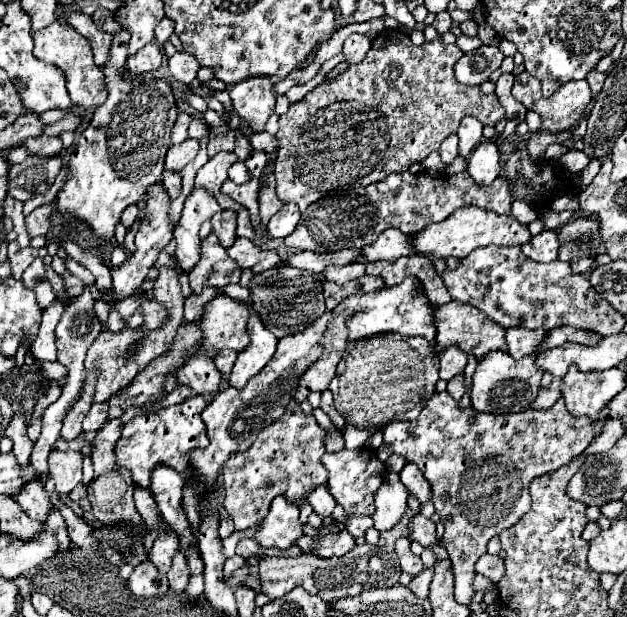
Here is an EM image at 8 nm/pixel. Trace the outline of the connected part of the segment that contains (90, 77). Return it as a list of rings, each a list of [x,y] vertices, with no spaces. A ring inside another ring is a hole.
[[[54,22],[38,32],[32,32],[32,38],[34,38],[34,56],[38,60],[58,66],[64,72],[68,80],[68,92],[74,104],[88,110],[88,108],[102,104],[102,100],[106,100],[106,90],[102,88],[102,68],[94,64],[92,46],[88,38],[78,34],[68,24],[60,24],[60,22]]]

